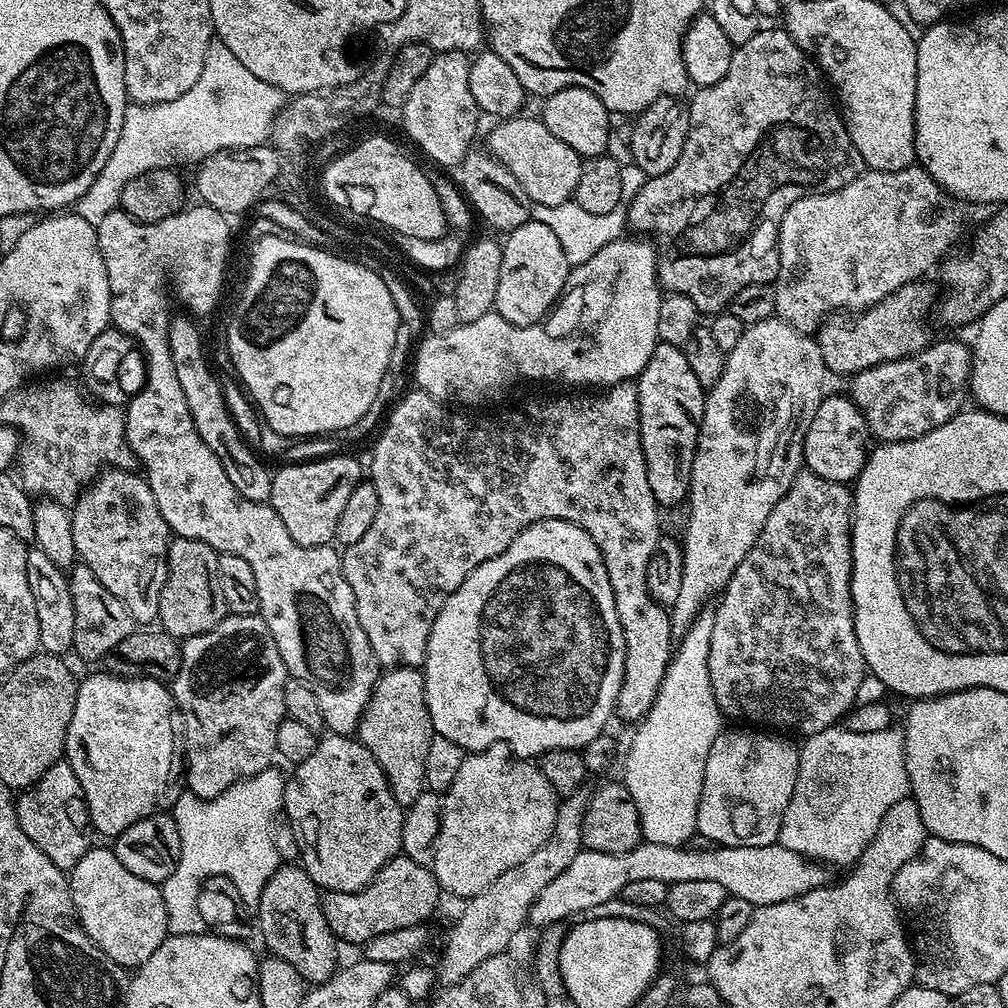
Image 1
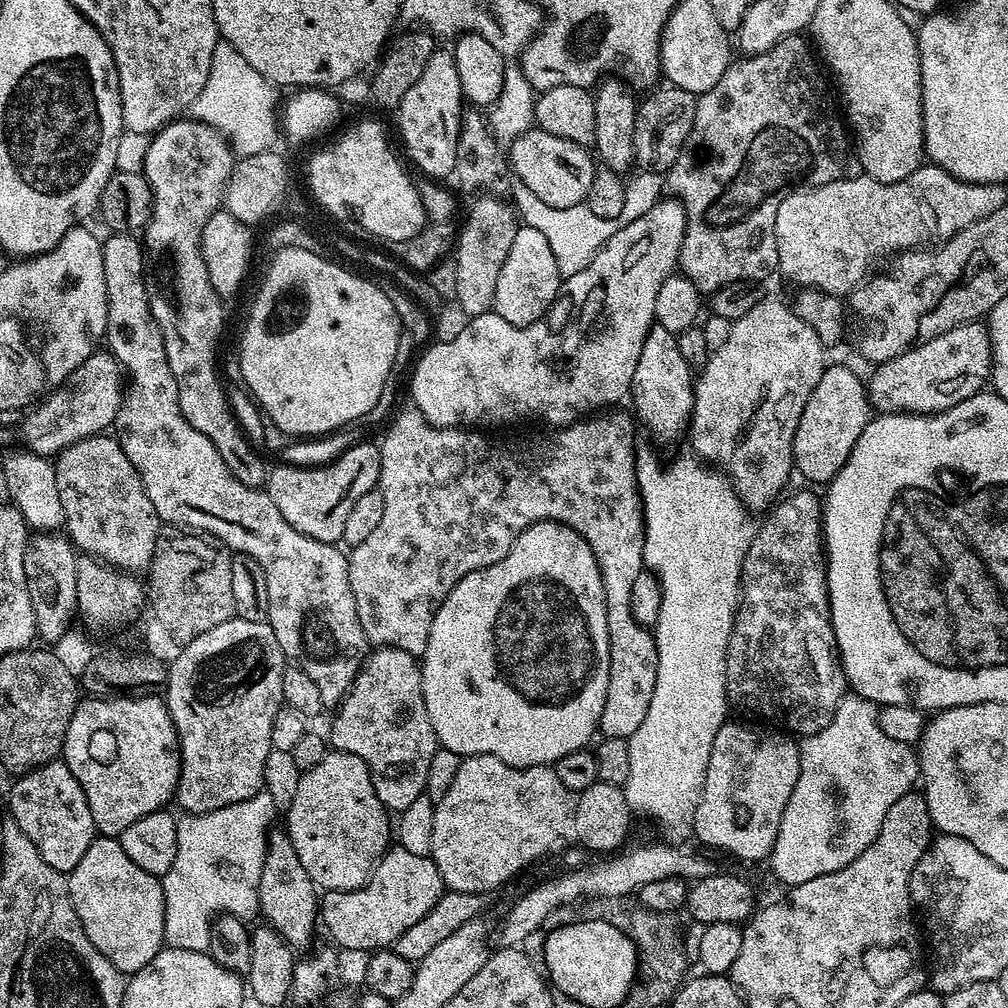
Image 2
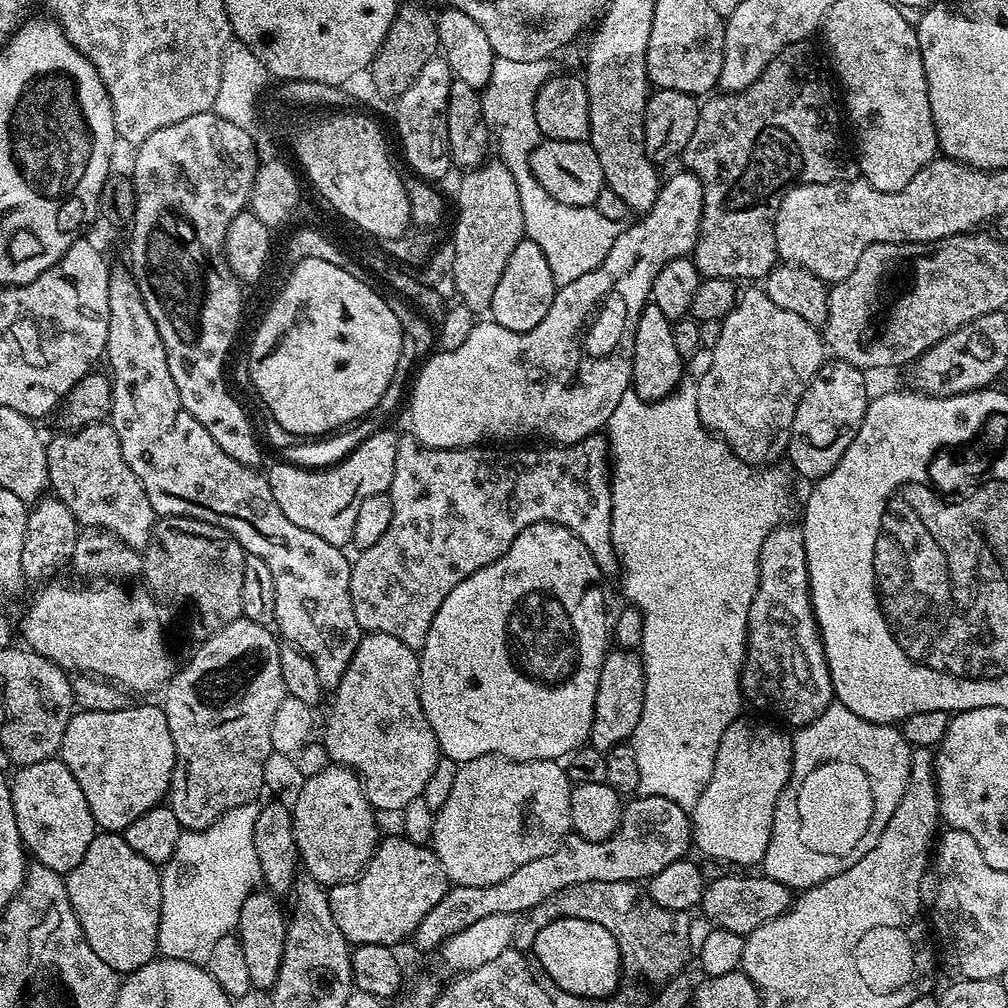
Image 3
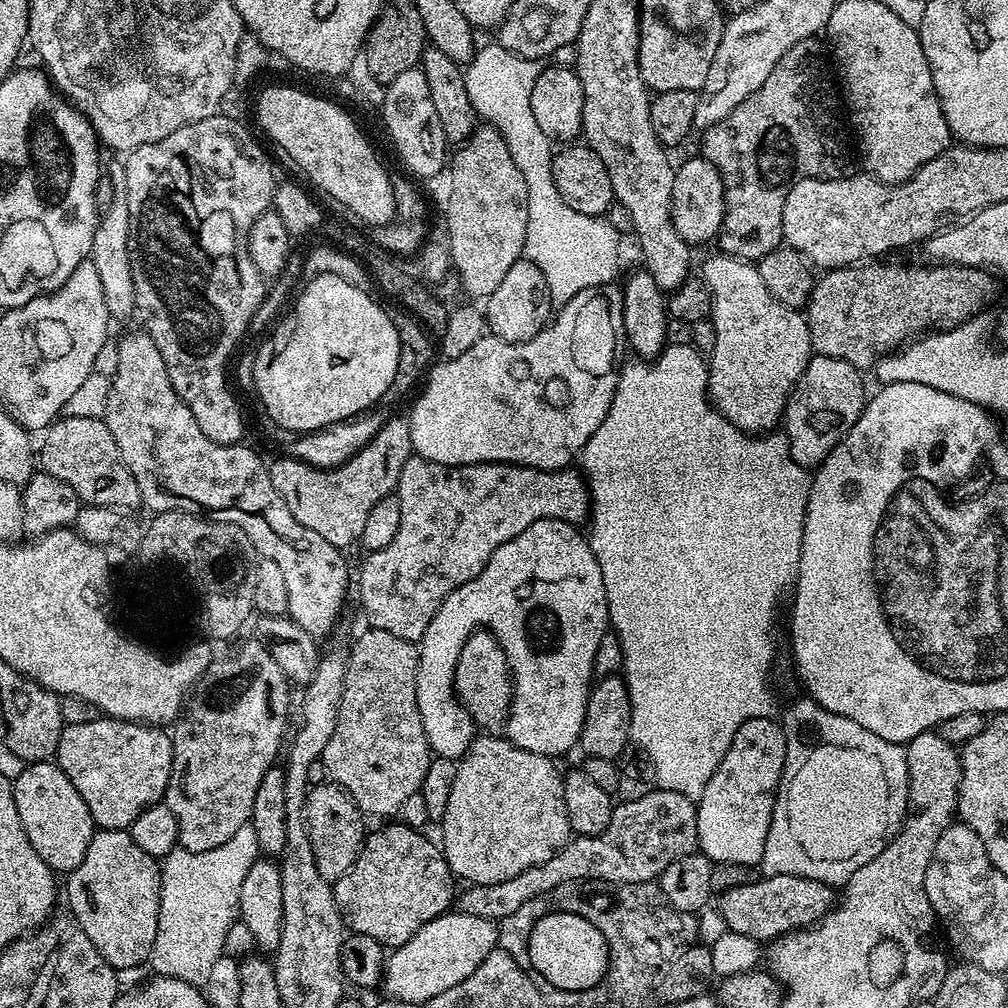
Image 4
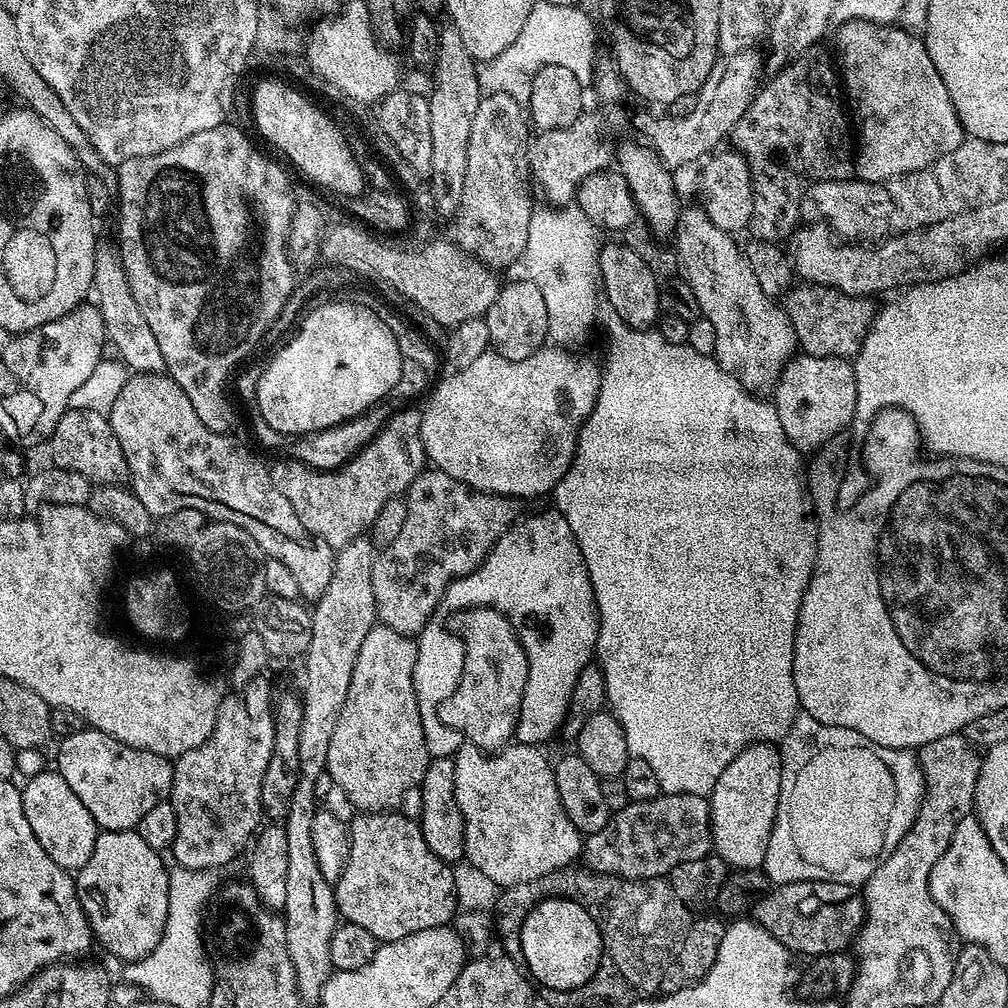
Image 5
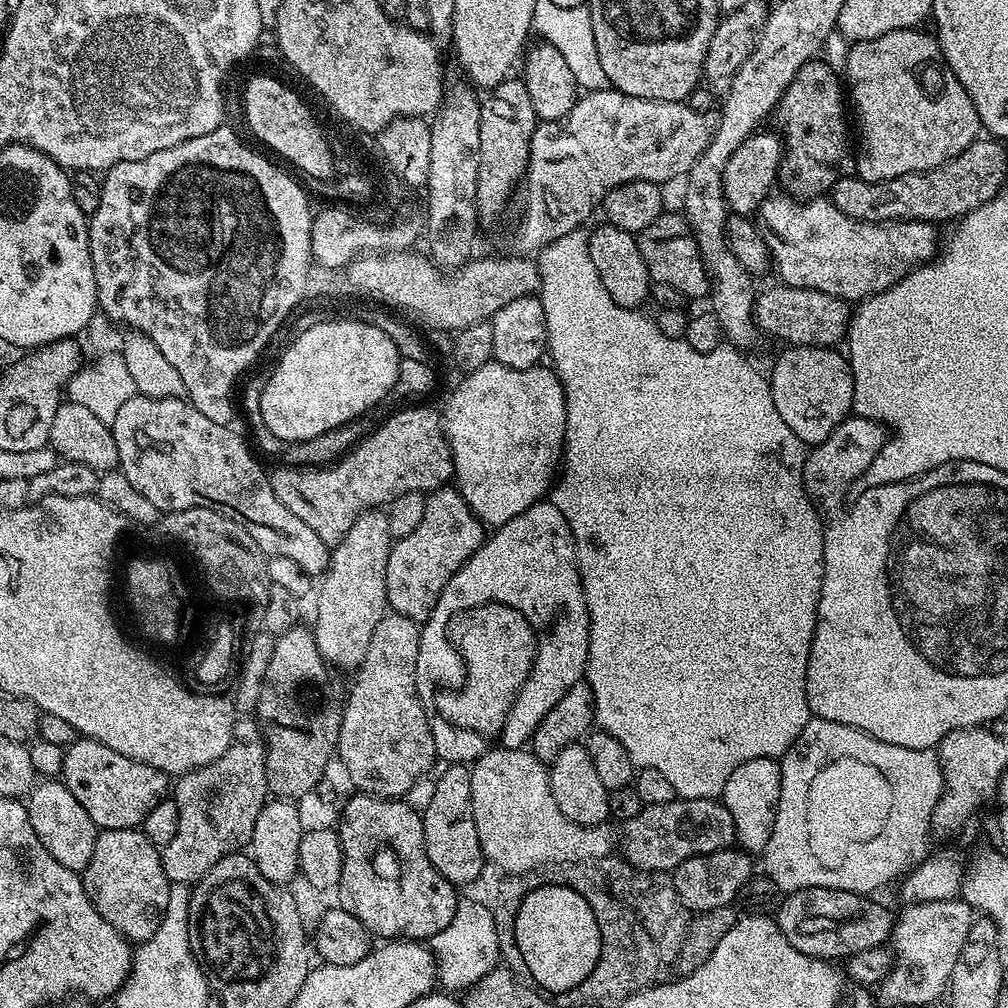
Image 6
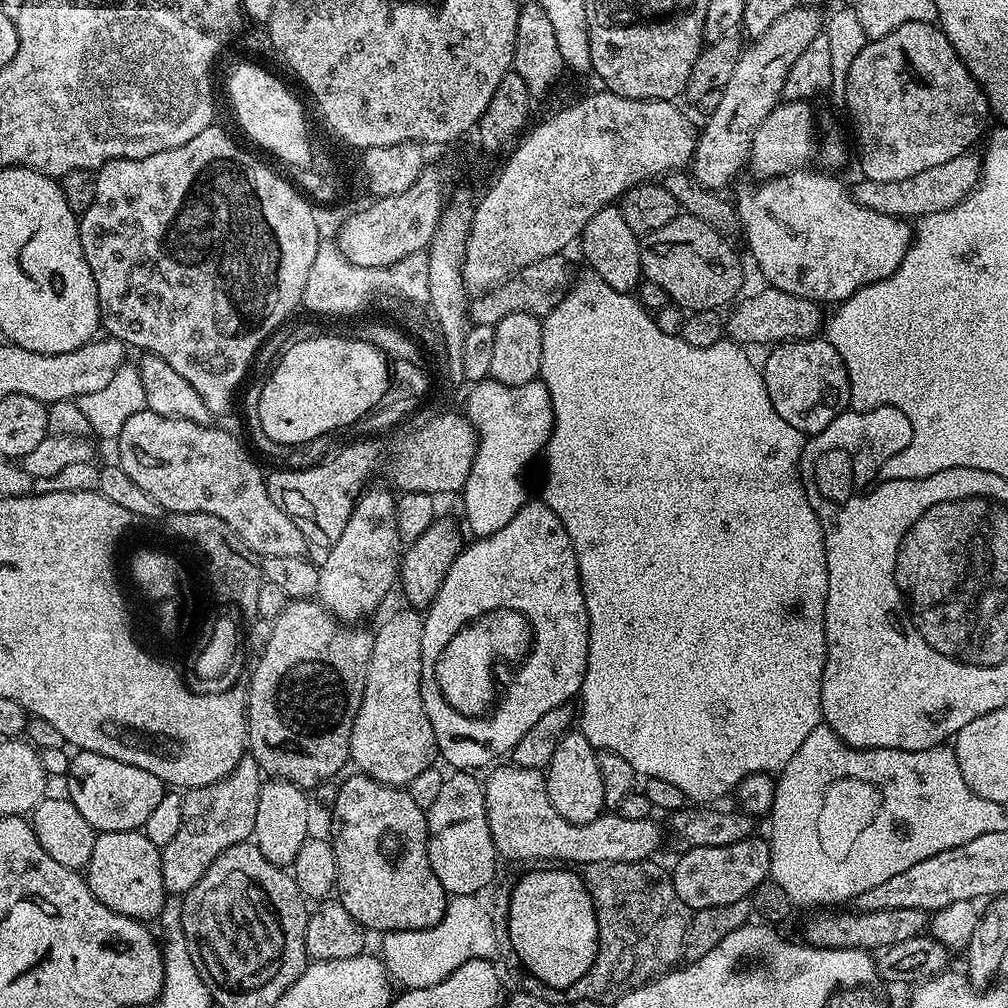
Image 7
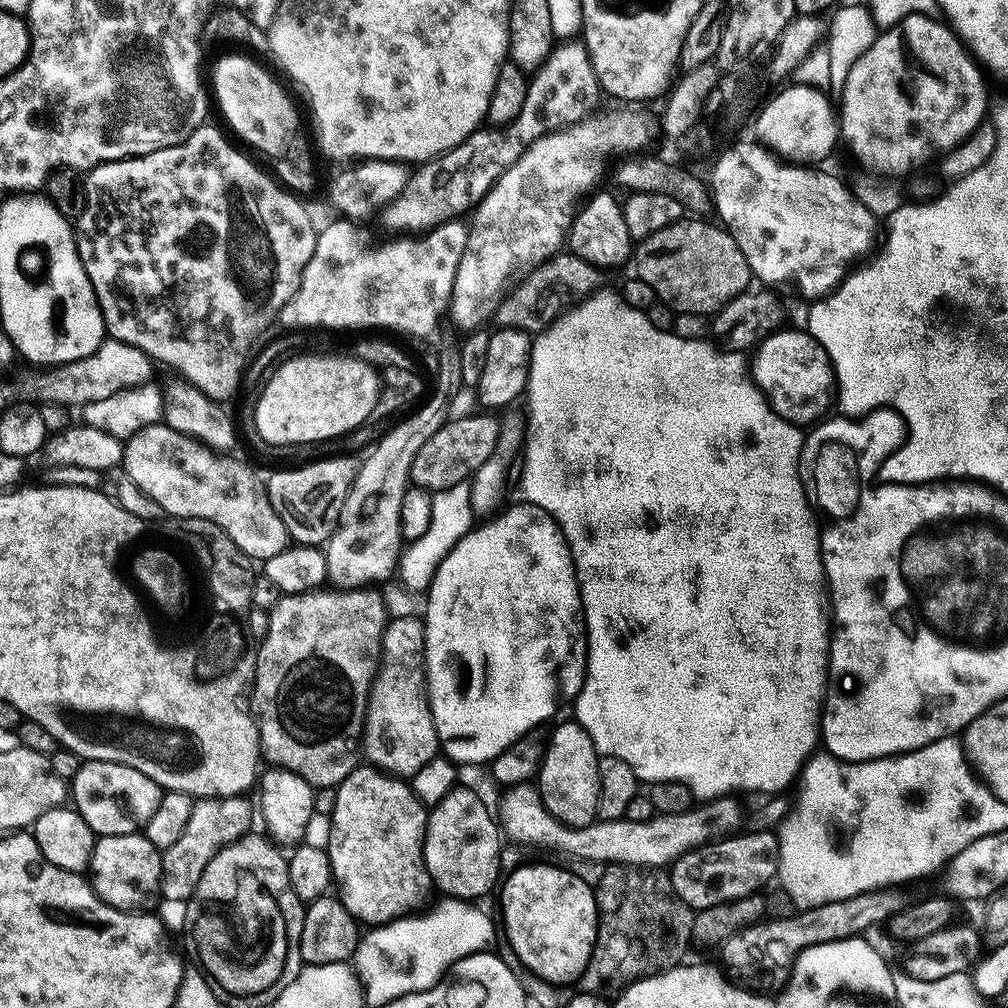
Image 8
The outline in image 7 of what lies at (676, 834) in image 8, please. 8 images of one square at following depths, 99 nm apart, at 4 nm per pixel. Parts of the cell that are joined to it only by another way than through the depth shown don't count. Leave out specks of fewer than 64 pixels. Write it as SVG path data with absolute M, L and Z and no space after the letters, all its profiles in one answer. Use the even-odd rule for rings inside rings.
M496 768L489 774L484 785L484 806L488 812L488 826L492 835L492 845L497 853L508 860L569 860L572 864L583 866L594 862L634 862L655 857L656 847L660 844L660 828L655 819L630 822L615 814L602 814L589 824L572 824L554 806L548 797L544 785L546 779L543 771L535 768Z

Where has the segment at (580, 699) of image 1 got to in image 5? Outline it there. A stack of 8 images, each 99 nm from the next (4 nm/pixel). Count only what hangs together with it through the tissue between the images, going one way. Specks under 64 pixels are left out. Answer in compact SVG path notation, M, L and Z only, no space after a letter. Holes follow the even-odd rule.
M549 510L532 516L529 520L513 523L504 536L490 550L490 554L479 568L456 584L459 600L481 594L487 605L497 605L502 615L511 617L518 630L520 644L528 659L526 678L526 699L522 704L516 740L522 744L543 745L543 740L561 731L562 725L572 707L572 695L582 670L593 659L596 640L600 636L600 613L596 606L596 594L588 577L588 567L584 565L582 550L570 530L570 522L561 512ZM428 624L418 634L416 665L414 666L414 690L416 691L416 701L420 707L422 730L426 734L428 755L432 758L455 757L456 751L462 743L457 732L444 724L438 714L440 697L446 694L446 686L452 682L452 672L448 668L458 662L458 654L454 654L457 647L457 639L453 634L450 634L450 630L443 628L441 624Z

